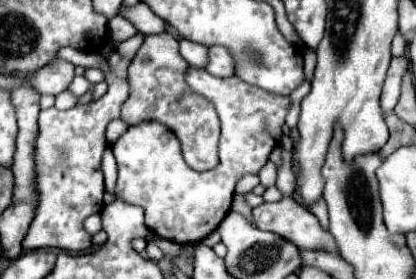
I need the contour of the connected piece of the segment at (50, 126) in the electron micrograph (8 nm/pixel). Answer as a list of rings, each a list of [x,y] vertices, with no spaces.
[[[112,53],[112,71],[106,75],[108,91],[100,99],[90,101],[88,105],[76,105],[68,111],[58,111],[56,107],[40,111],[38,139],[34,149],[38,207],[22,241],[26,251],[42,247],[86,251],[92,247],[92,235],[84,229],[82,223],[86,217],[100,213],[104,207],[104,175],[100,169],[100,159],[106,147],[104,133],[106,125],[120,115],[120,107],[130,95],[126,81],[128,65],[130,61],[120,59],[118,53]]]

